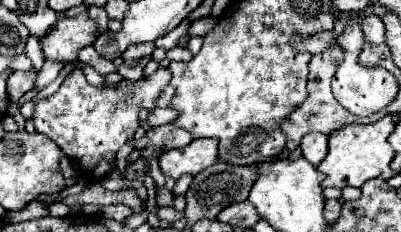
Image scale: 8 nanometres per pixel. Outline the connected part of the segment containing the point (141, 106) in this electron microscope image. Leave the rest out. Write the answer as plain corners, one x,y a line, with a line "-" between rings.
74,68
66,74
62,86
56,94
36,102
34,106
34,128
36,132
46,134
48,138
56,140
62,152
70,158
74,166
80,168
82,174
92,178
102,178
112,172
116,164
116,152
134,138
140,118
140,110
156,110
156,102
166,84
170,84
170,70
158,68
154,74
142,80
122,80
116,86
92,86
86,82
80,68

